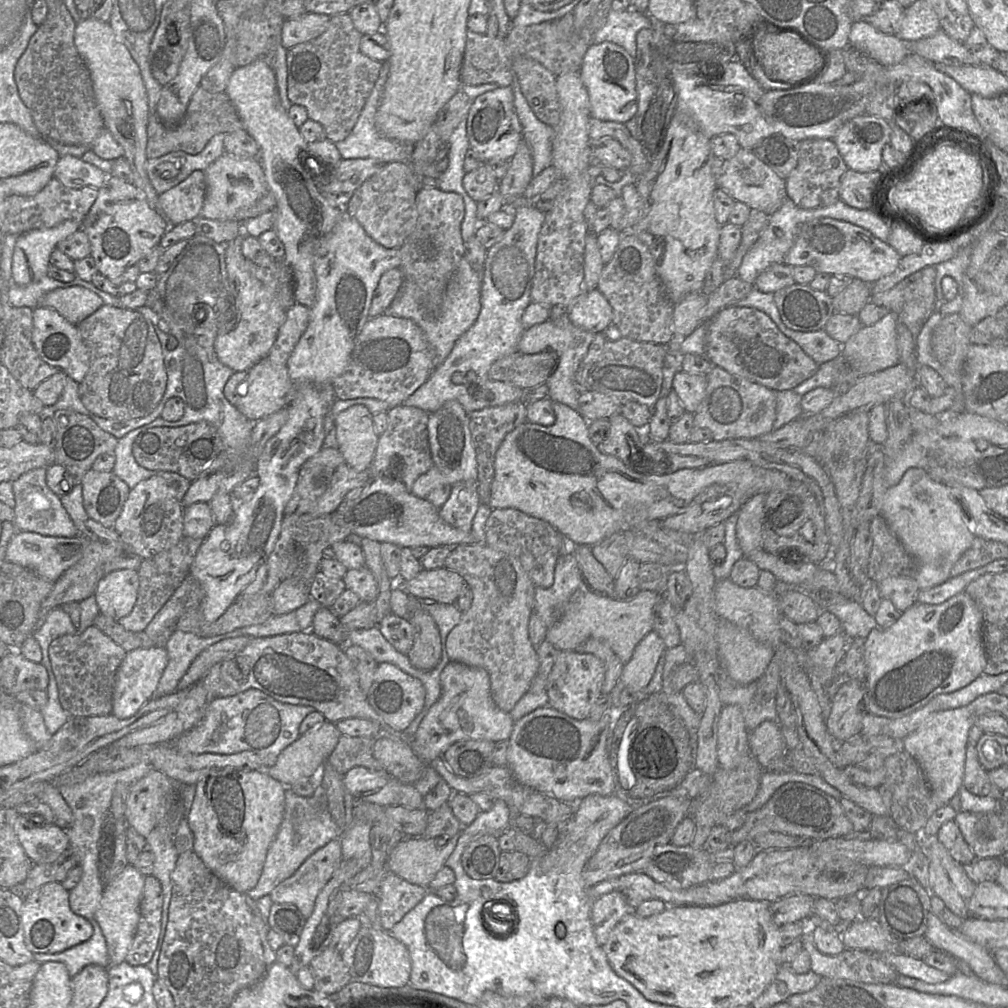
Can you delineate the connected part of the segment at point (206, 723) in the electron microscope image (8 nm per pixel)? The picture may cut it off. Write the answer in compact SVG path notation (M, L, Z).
M248 689L234 696L214 698L203 718L189 731L179 736L173 745L182 754L220 755L249 751L257 754L270 768L278 755L299 737L303 719L315 709L311 706L281 703L257 689Z

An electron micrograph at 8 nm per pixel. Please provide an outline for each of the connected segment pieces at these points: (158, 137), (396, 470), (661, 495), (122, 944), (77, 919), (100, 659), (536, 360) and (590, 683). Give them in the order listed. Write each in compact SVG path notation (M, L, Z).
M198 87L191 97L183 119L177 125L166 126L156 112L149 115L146 156L147 159L155 159L173 151L184 151L195 155L200 153L215 135L237 130L244 130L243 124L226 92L211 93Z
M406 405L392 407L387 412L387 428L379 435L377 447L368 471L371 479L382 478L402 483L409 491L418 476L433 466L428 442L429 412Z
M552 401L555 423L543 426L526 421L508 433L494 459L494 479L488 506L493 509L513 508L550 523L572 544L592 547L612 534L681 514L696 496L716 484L734 484L734 496L752 498L786 490L793 479L782 471L756 465L747 460L686 468L668 474L635 472L622 460L601 452L591 441L588 421L566 404Z
M129 863L122 872L104 887L100 905L94 917L106 941L110 966L115 966L125 961L127 952L132 944L140 918L140 903L145 877Z
M59 882L44 884L23 899L21 917L24 942L32 953L59 953L87 941L93 934L92 925L71 910L69 891Z
M95 624L81 634L63 635L50 643L49 657L60 702L72 717L111 714L116 673L126 653Z
M553 351L538 354L516 352L496 360L489 369L489 378L528 389L545 384L557 367L558 355Z
M576 650L558 651L545 686L547 705L573 719L586 719L591 707L602 695L603 679L604 666L595 655Z

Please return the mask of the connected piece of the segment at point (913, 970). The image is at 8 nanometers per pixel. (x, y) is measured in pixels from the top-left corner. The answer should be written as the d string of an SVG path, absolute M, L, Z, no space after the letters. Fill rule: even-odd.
M900 953L877 954L885 963L892 966L899 975L915 978L926 983L936 984L949 979L951 975L928 966L924 960Z

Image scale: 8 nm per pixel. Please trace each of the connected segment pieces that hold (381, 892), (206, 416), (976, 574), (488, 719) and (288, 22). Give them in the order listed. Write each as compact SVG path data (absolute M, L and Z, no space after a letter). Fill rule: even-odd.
M387 872L377 892L380 927L390 931L429 891L429 887L411 884Z
M194 235L165 273L158 276L155 290L162 302L161 313L156 314L153 306L134 308L154 325L161 343L167 373L165 393L150 414L130 420L95 416L80 400L79 382L68 377L58 401L51 406L46 406L39 415L41 419L52 417L58 410L73 410L84 415L91 415L102 430L118 440L145 425L147 429L175 428L205 421L218 431L224 445L223 451L243 452L249 444L255 422L242 415L237 406L231 404L224 396L224 387L234 371L219 361L214 349L219 326L227 319L229 312L226 290L228 274L225 260L225 244L216 243L203 235ZM170 398L180 398L184 403L184 414L178 421L170 422L160 418Z
M985 566L950 578L941 585L920 590L916 602L930 605L942 604L957 594L964 592L971 582L985 575L984 570Z
M449 661L440 673L440 695L422 719L411 749L425 764L429 764L452 744L462 740L499 742L509 739L513 720L508 712L499 709L490 697L488 673L480 667Z
M313 13L286 19L281 29L282 46L289 51L298 44L319 37L327 30L330 19L328 15Z

